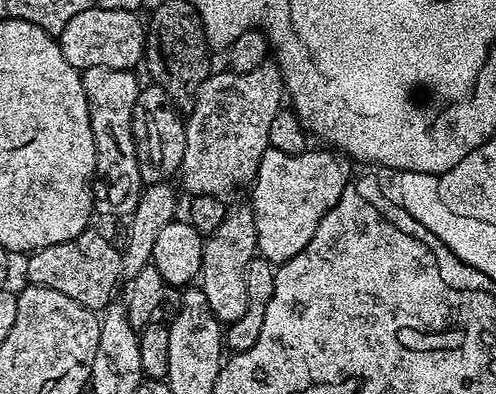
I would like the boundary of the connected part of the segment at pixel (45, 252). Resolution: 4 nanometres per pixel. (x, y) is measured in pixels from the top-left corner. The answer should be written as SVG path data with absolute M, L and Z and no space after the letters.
M86 229L71 241L63 241L59 245L41 247L32 252L25 263L25 275L34 287L55 289L55 293L63 293L71 297L71 301L79 301L79 305L88 311L100 313L114 302L118 294L117 282L123 279L121 273L121 251L105 235L94 229Z

